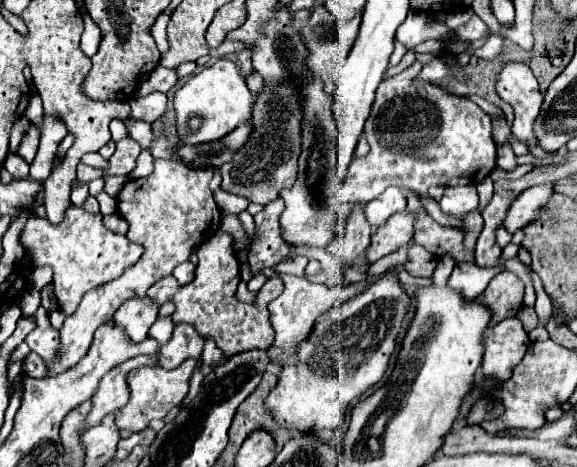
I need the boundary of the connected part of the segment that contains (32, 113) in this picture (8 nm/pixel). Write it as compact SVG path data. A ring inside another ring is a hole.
M35 93L31 97L29 105L27 106L27 109L24 113L24 116L26 116L32 123L36 124L36 126L41 129L40 124L44 116L44 111L42 101L38 93Z

